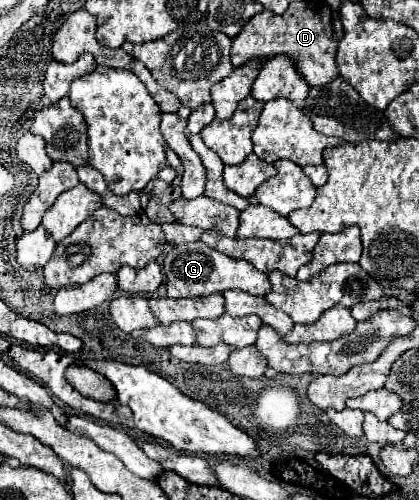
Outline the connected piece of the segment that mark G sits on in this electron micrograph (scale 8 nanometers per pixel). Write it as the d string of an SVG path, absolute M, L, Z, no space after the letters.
M189 242L171 248L171 252L163 260L163 270L167 274L167 296L169 298L193 298L193 296L209 296L225 290L243 290L253 296L265 296L271 290L269 276L261 274L257 268L247 264L245 260L229 258L203 242Z

